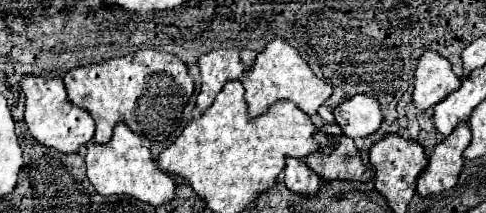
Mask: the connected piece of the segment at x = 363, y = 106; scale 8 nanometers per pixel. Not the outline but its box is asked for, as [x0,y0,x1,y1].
[334,95,384,139]

